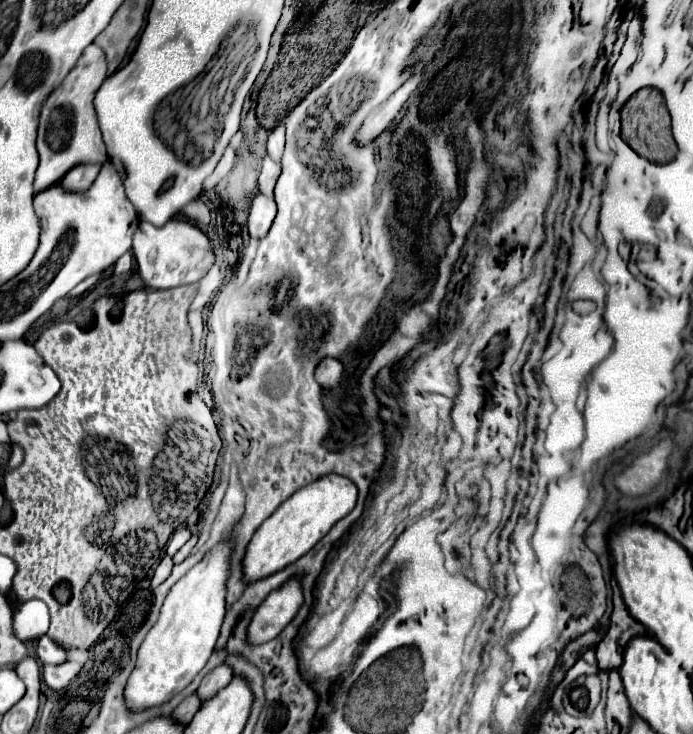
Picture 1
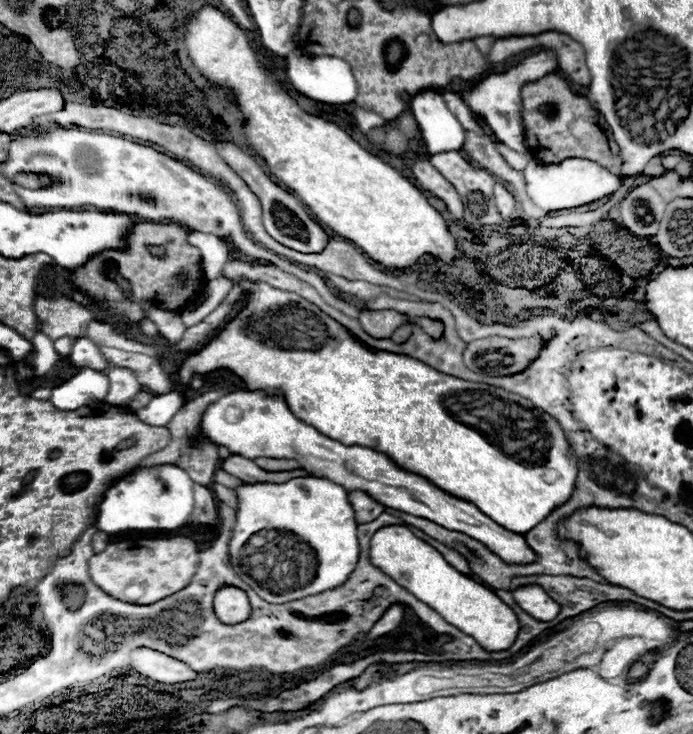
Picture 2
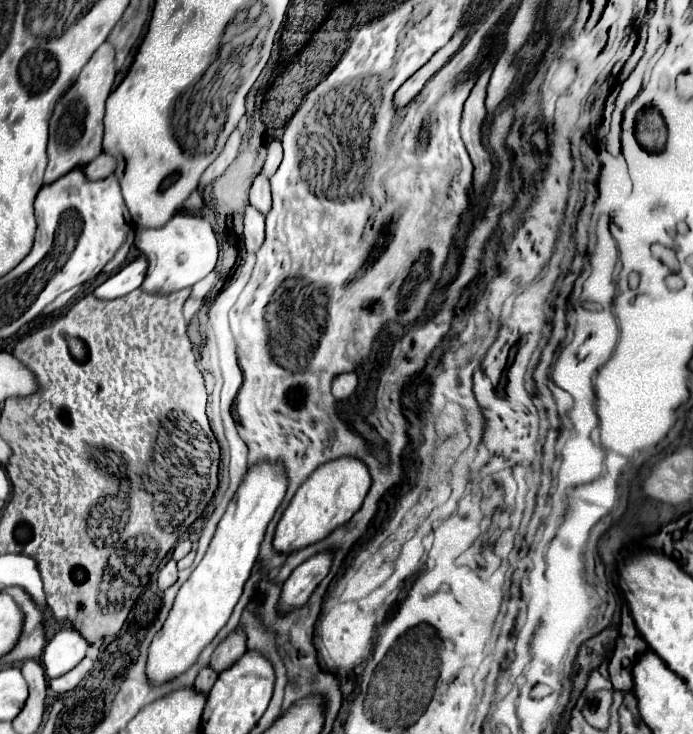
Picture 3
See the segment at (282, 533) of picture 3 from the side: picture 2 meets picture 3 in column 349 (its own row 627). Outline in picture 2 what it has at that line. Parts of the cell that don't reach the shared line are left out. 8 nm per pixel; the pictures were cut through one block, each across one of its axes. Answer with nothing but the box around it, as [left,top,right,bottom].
[370,526,520,652]

